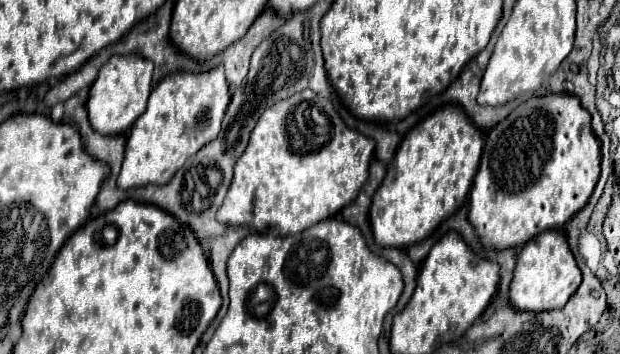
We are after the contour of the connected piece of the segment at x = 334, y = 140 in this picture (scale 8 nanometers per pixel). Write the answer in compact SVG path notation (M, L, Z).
M310 89L294 93L292 97L268 107L256 123L246 151L234 165L234 179L224 203L216 213L216 219L226 225L246 225L256 231L272 227L276 233L296 235L306 231L310 225L338 215L358 197L368 179L368 167L374 157L374 141L370 137L364 137L356 131L356 155L352 155L352 143L354 129L346 127L326 97Z

